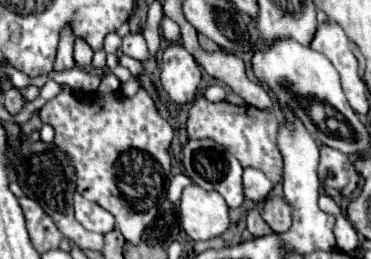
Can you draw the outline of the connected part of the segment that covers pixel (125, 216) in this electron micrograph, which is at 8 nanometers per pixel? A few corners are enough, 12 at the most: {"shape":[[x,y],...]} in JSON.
{"shape":[[62,91],[40,111],[82,197],[138,243],[170,183],[154,97]]}

